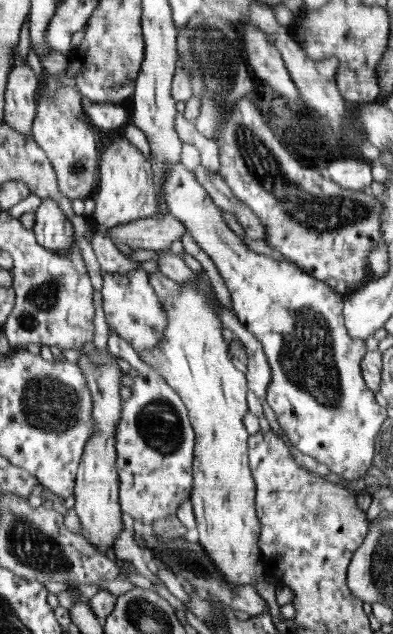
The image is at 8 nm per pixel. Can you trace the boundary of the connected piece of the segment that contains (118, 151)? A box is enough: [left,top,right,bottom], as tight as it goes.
[91,132,159,227]

